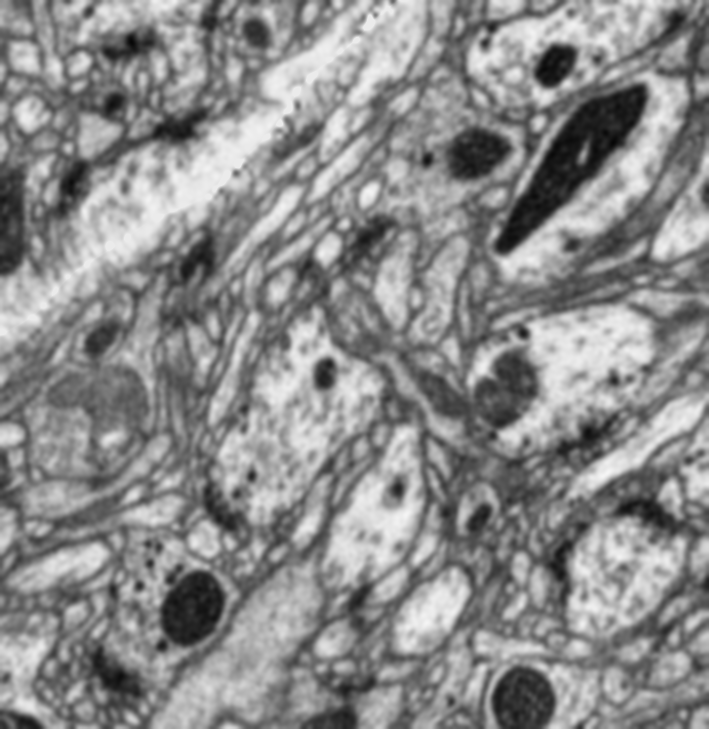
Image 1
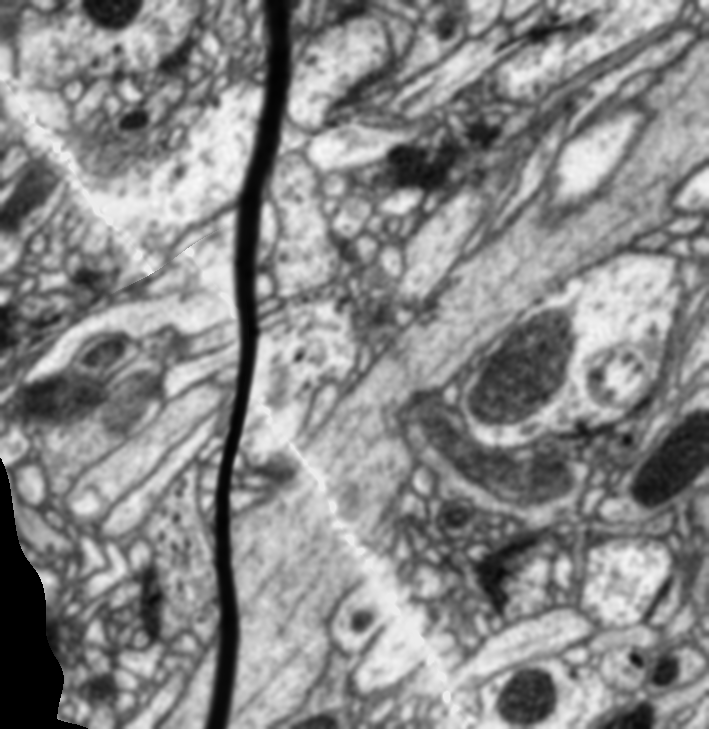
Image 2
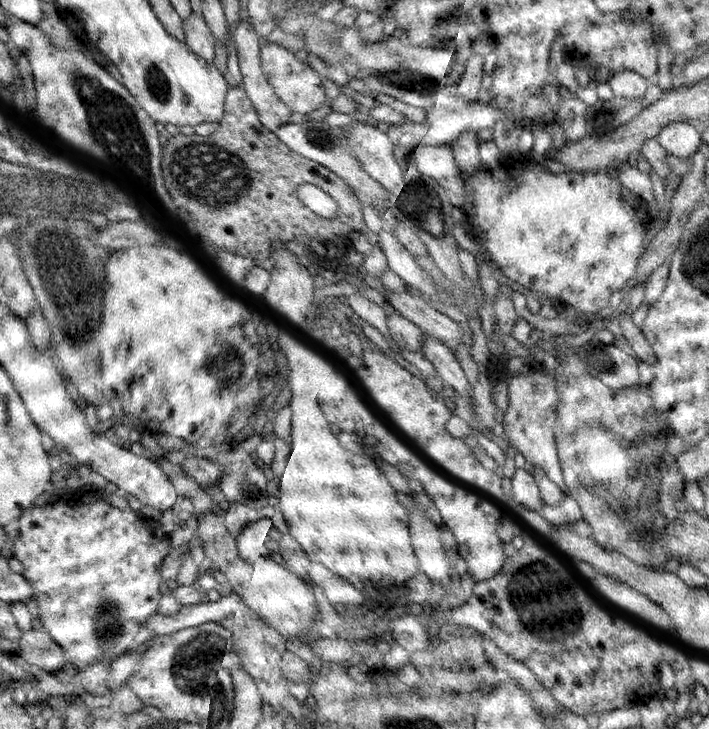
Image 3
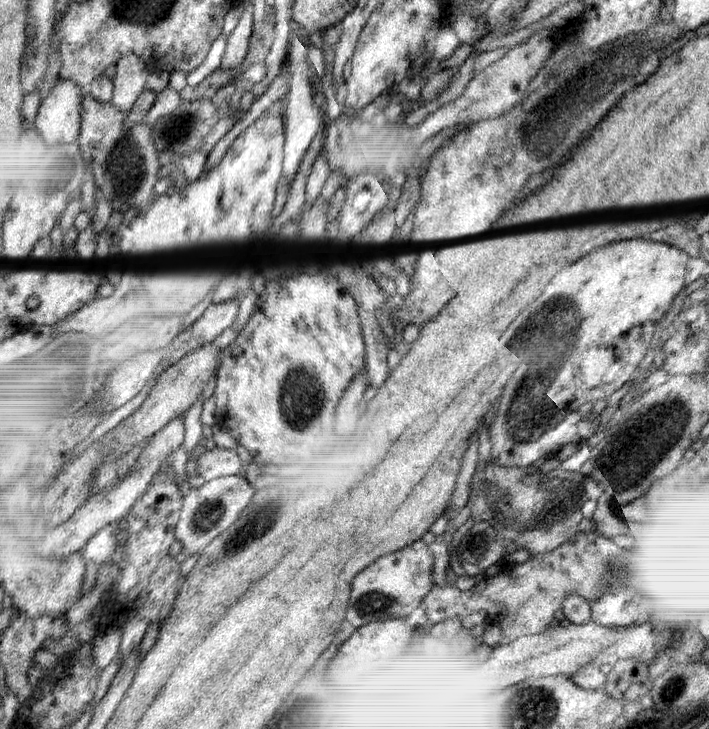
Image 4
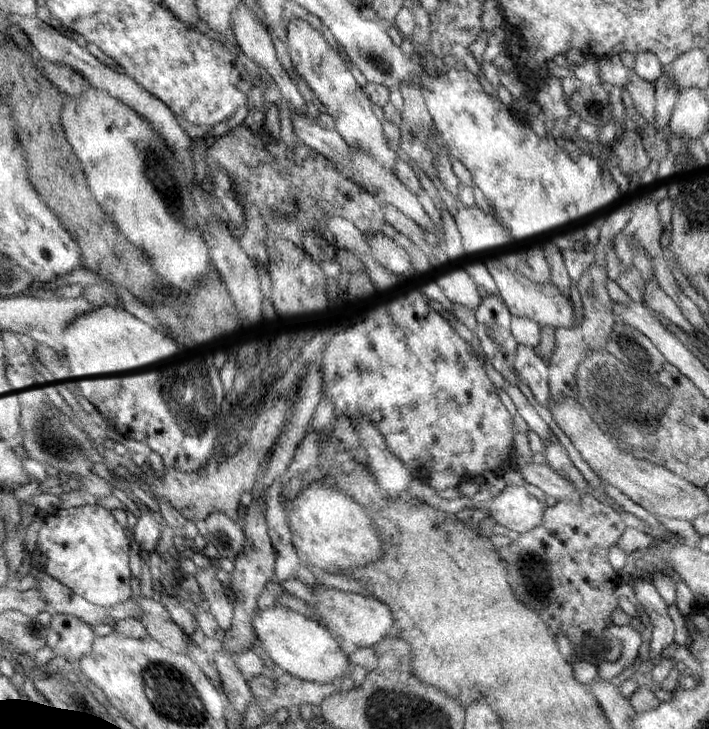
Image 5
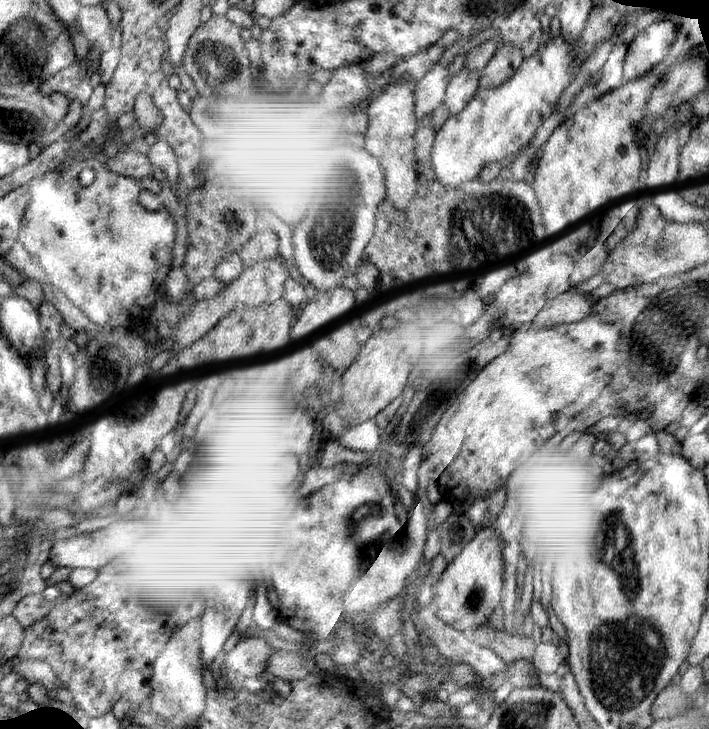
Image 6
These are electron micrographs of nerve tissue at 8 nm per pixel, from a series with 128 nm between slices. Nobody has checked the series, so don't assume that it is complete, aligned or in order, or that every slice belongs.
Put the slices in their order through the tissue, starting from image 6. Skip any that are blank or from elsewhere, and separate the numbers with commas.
6, 3, 1, 5, 2, 4

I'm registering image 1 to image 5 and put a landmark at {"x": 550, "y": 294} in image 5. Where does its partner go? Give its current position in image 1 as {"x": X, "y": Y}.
{"x": 168, "y": 302}

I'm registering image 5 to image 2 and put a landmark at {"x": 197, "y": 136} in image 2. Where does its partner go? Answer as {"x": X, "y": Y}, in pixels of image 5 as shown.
{"x": 512, "y": 132}

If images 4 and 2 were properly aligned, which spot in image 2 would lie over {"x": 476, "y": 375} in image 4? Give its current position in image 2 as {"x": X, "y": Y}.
{"x": 462, "y": 339}

